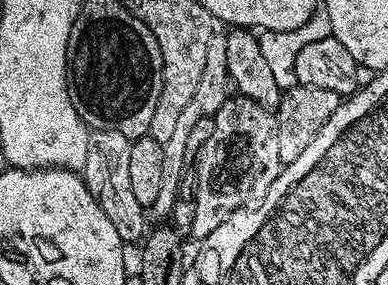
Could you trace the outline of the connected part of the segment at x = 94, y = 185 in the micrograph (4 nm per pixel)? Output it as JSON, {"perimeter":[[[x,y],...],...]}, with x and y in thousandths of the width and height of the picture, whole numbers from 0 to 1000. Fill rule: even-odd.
{"perimeter":[[[294,453],[237,460],[227,477],[222,565],[211,589],[211,625],[227,674],[253,705],[263,747],[284,761],[294,804],[304,804],[304,832],[325,860],[351,860],[376,821],[371,754],[376,733],[356,719],[345,691],[345,660],[335,649],[335,523],[340,491],[314,481],[314,467],[294,467]]]}

